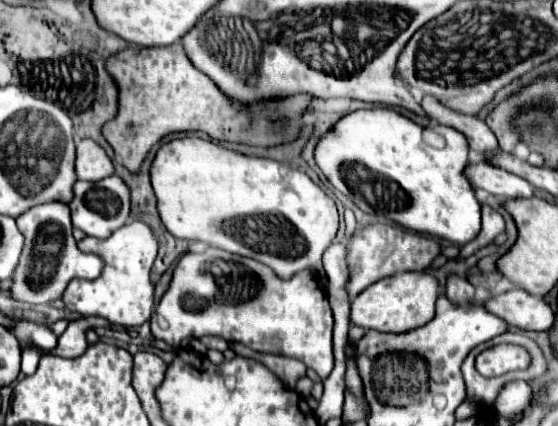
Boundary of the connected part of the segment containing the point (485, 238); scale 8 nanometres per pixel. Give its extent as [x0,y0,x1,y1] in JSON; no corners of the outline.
[460,204,504,258]

